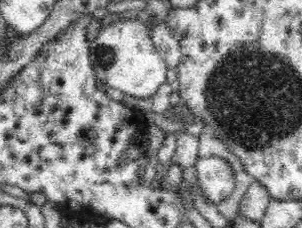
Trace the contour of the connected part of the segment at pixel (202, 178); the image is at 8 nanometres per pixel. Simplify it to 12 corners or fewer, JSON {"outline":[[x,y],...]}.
{"outline":[[219,156],[194,163],[203,197],[225,201],[236,186],[229,162]]}

